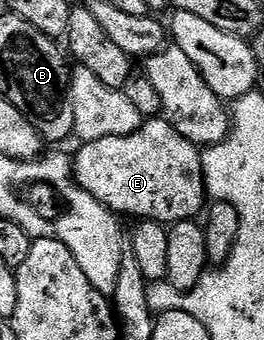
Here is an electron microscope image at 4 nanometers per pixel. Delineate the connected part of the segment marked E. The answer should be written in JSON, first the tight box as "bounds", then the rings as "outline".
{"bounds":[73,118,205,225],"outline":[[[147,118],[144,119],[143,125],[133,134],[128,136],[109,136],[107,138],[97,138],[96,140],[88,140],[82,145],[83,149],[73,156],[73,175],[77,183],[89,192],[97,200],[103,204],[111,212],[118,214],[123,218],[131,218],[127,216],[135,216],[139,220],[156,220],[158,224],[173,225],[182,220],[195,220],[196,217],[204,211],[205,203],[205,187],[203,181],[203,168],[201,152],[196,145],[191,144],[181,134],[177,134],[177,130],[166,118]]]}

